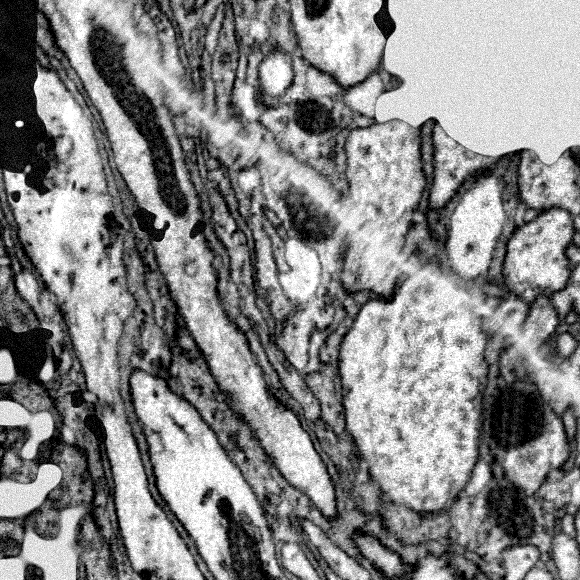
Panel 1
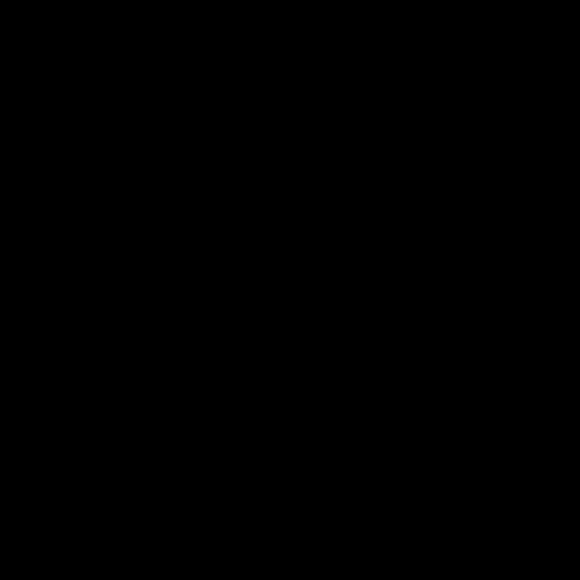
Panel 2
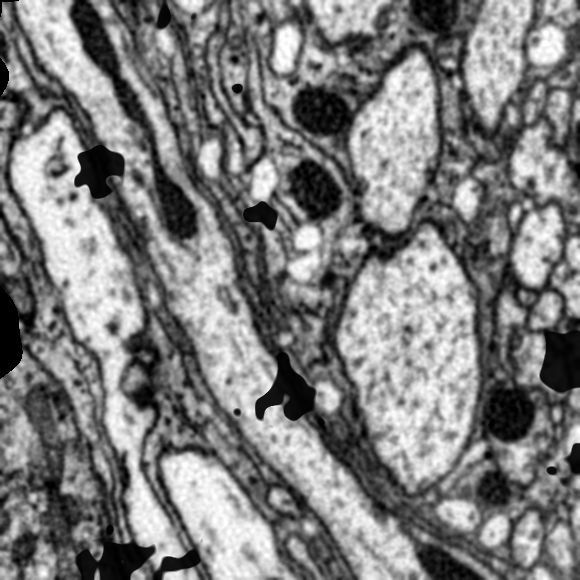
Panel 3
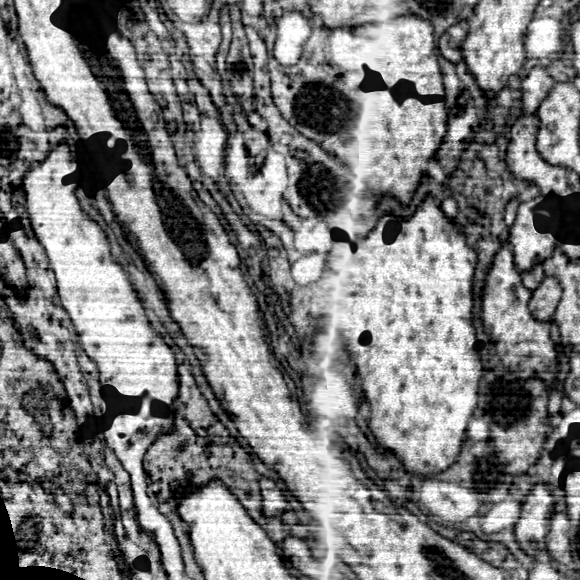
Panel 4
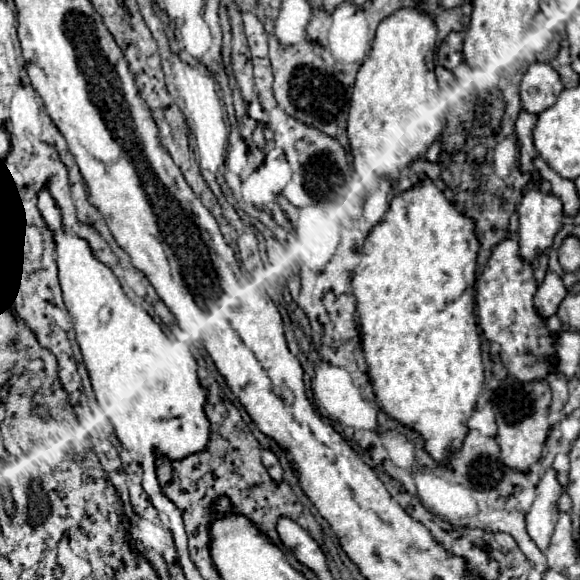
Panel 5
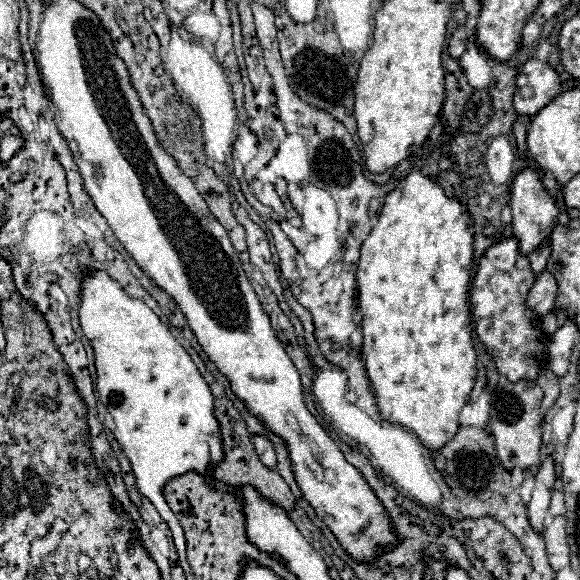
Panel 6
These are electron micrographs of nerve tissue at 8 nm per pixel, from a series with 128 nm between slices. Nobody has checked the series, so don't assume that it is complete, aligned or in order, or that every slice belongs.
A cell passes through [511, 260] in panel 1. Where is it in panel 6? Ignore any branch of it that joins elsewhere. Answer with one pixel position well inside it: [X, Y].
[534, 213]

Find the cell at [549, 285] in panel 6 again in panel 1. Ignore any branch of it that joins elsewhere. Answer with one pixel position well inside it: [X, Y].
[543, 320]

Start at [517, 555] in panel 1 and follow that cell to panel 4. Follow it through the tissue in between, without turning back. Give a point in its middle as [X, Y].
[534, 523]

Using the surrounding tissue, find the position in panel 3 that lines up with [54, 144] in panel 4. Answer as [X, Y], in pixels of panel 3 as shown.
[54, 137]

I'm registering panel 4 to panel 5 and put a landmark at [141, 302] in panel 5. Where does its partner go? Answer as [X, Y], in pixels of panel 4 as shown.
[146, 305]

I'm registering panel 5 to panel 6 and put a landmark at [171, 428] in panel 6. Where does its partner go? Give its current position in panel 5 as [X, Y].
[176, 424]

